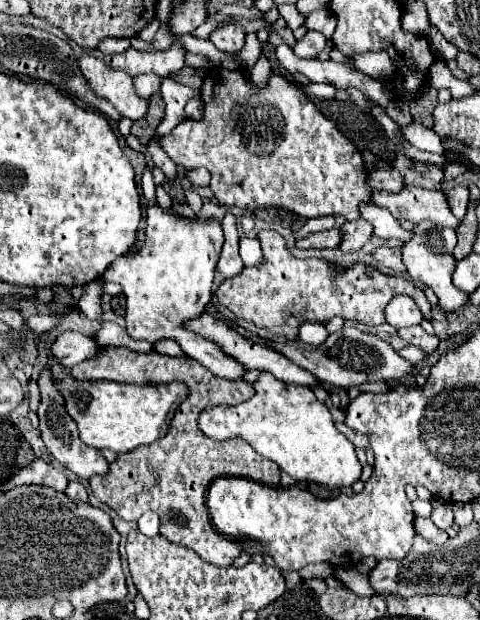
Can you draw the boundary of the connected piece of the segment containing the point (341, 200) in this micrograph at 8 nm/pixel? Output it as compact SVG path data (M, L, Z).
M218 69L218 79L204 83L202 101L202 119L184 119L168 135L160 137L160 145L164 147L166 155L184 169L206 167L212 173L210 189L220 205L248 211L276 207L292 211L304 219L342 215L346 221L358 221L360 205L372 201L368 171L360 151L338 131L330 119L326 119L316 109L316 105L296 85L288 83L282 75L272 73L270 83L258 91L246 73Z

